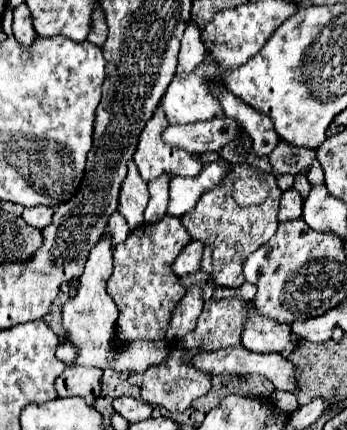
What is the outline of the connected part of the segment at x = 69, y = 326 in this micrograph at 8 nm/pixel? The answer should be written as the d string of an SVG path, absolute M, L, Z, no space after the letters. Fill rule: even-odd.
M106 231L102 235L100 243L96 243L96 247L92 247L92 251L86 259L86 267L80 277L80 287L78 287L76 297L70 299L62 307L62 327L66 333L64 343L72 343L72 347L76 347L76 359L68 365L70 367L92 365L92 367L100 367L100 369L104 369L104 367L114 369L120 373L128 373L128 371L144 373L148 367L164 361L164 357L168 355L168 343L166 341L162 341L162 343L140 341L140 343L130 343L122 351L116 349L112 335L114 335L114 321L118 319L118 307L112 301L112 297L106 293L106 281L110 275L112 275L112 243L108 243L108 231Z

